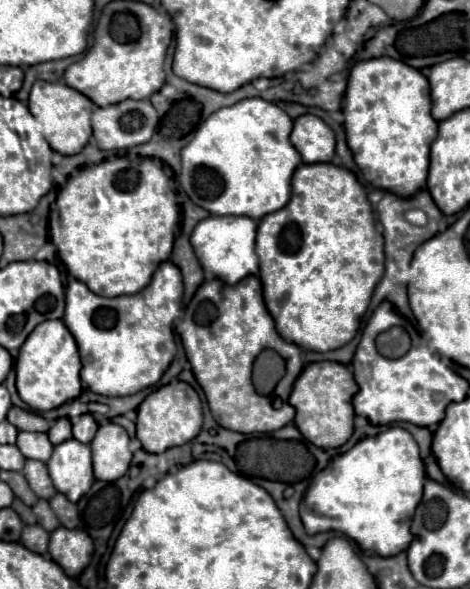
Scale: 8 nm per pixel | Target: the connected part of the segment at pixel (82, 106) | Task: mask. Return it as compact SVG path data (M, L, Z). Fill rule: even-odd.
M37 81L29 95L29 111L43 125L43 135L53 151L61 155L75 155L89 143L93 103L83 93L67 87L65 83Z

